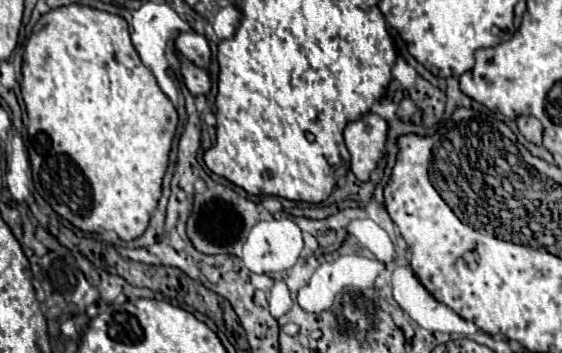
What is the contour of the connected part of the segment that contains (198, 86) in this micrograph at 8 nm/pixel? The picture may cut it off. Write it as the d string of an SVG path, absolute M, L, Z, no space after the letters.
M180 58L180 64L182 64L182 76L184 76L184 84L188 86L188 90L192 92L192 96L198 96L198 94L208 94L210 92L210 78L206 74L206 70L194 66L190 60L186 58Z

